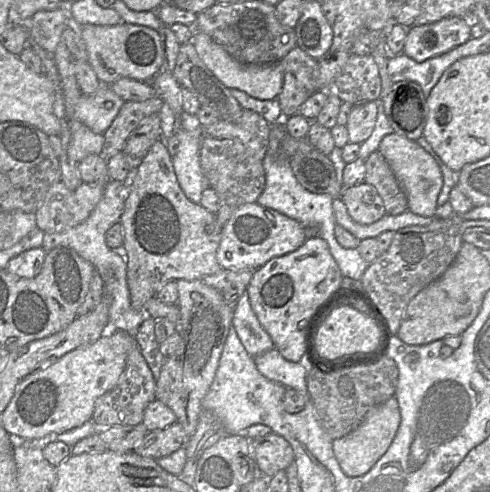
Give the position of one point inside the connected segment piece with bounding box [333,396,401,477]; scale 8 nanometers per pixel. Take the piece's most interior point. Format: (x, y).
(357, 452)

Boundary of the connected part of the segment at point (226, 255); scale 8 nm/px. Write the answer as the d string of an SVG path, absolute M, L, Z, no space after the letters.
M255 203L239 207L222 228L216 259L222 269L256 270L269 260L291 253L307 239L307 228L288 216Z

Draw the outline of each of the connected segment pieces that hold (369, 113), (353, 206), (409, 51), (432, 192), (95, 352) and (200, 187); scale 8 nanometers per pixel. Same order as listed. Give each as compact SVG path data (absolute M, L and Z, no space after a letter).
M376 101L355 104L352 107L346 124L350 143L361 144L370 137L376 124L377 114Z
M366 182L345 187L340 198L351 218L359 224L370 225L386 214L381 196Z
M446 17L408 29L403 54L416 62L446 53L471 38L470 17Z
M394 132L383 137L378 151L388 162L404 191L408 201L408 210L424 217L435 216L438 207L437 199L443 186L443 176L433 157L416 141Z
M110 329L93 343L78 347L32 372L17 385L2 415L5 431L19 442L30 442L52 433L64 433L92 419L97 399L118 383L128 354L138 347L134 335Z
M183 111L180 127L175 133L179 145L177 153L171 157L172 164L182 191L189 200L198 204L203 190L208 187L199 159L202 126L196 114Z

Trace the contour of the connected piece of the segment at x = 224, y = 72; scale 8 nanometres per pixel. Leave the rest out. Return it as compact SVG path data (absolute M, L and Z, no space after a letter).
M193 31L191 43L202 62L227 88L239 89L259 100L277 99L283 86L280 61L263 65L241 63L230 56L221 45L214 42L209 35L200 31Z

